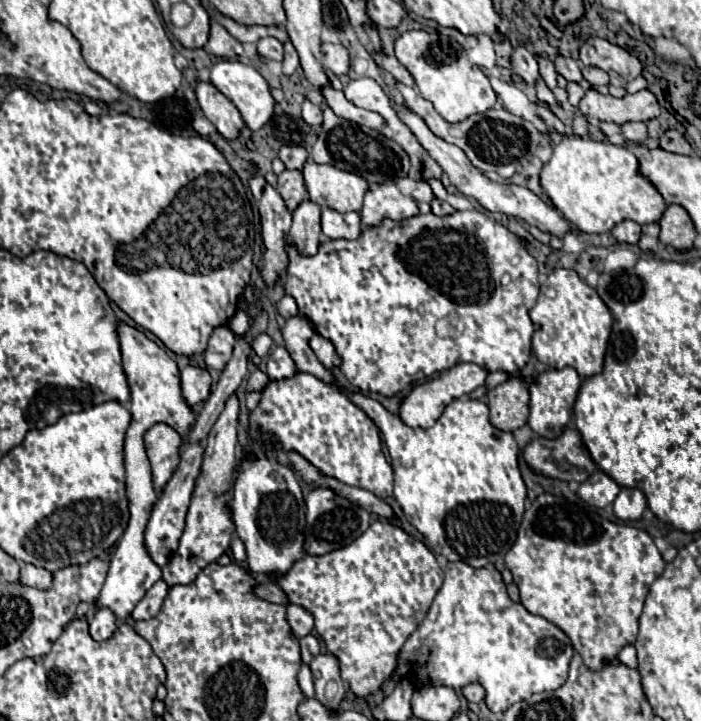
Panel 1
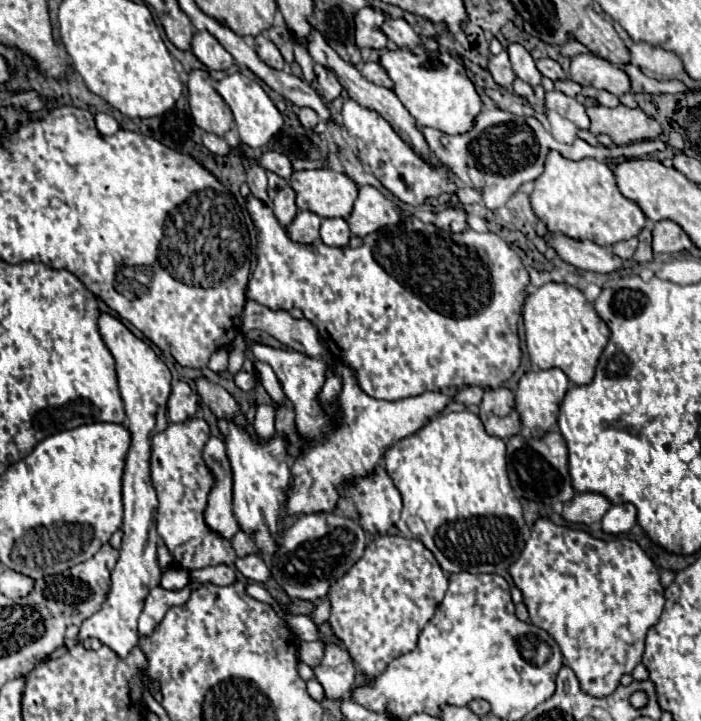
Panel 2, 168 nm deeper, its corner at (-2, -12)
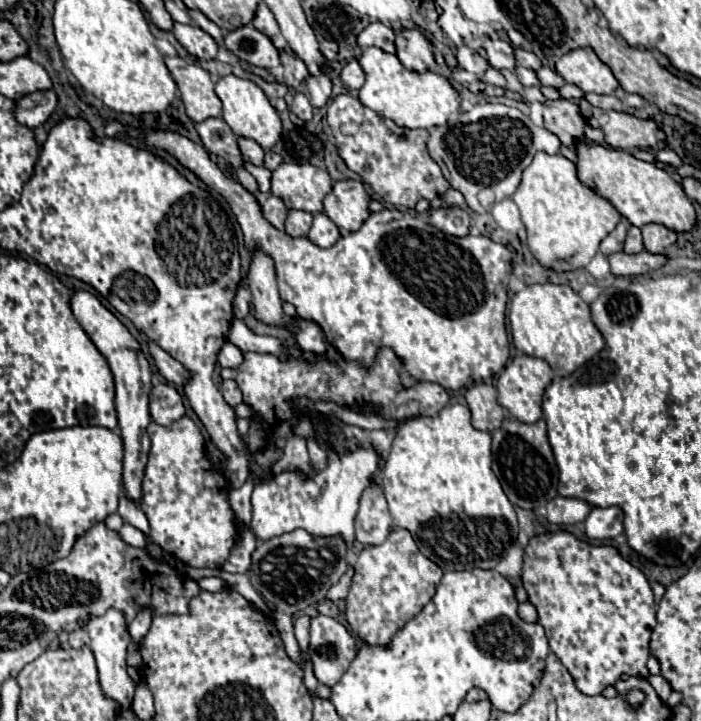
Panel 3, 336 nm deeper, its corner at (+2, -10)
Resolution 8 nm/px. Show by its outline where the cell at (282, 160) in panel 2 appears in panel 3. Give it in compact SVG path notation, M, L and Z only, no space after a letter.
M237 138L237 144L239 144L239 150L241 150L241 156L245 162L251 162L255 166L263 166L263 148L255 142L255 140L249 140L249 138Z

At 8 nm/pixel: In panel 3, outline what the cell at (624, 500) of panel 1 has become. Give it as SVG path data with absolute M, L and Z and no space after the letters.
M617 506L591 508L585 518L585 534L591 540L613 540L623 532L623 510Z

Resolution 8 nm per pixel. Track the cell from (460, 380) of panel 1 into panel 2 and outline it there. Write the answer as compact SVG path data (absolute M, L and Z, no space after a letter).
M251 344L249 350L257 360L267 362L273 368L283 394L287 400L291 400L291 404L295 404L299 432L311 440L309 450L291 466L293 486L285 508L287 514L331 512L339 498L339 486L343 480L353 480L355 476L371 472L371 468L375 468L375 464L383 458L387 446L395 444L395 440L417 434L433 416L441 414L443 408L453 402L453 396L443 392L423 392L419 396L409 396L395 402L375 400L359 388L353 372L345 364L339 364L339 374L343 376L343 420L335 424L323 416L323 410L319 404L315 404L315 396L325 382L327 364L323 358L315 360L309 356L299 356L299 352L277 350L261 344Z

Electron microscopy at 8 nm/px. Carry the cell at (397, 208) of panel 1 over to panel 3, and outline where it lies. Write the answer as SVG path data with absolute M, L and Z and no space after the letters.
M339 180L339 182L333 182L331 192L323 200L323 214L327 214L329 220L335 222L335 226L339 230L355 232L367 220L367 214L369 214L367 204L369 204L369 196L367 196L367 192L359 180Z

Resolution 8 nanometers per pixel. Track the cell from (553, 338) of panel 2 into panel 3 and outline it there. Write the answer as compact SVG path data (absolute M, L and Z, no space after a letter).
M531 284L513 294L509 302L509 324L515 348L523 354L543 358L557 376L573 374L605 346L603 336L591 320L589 304L563 284Z

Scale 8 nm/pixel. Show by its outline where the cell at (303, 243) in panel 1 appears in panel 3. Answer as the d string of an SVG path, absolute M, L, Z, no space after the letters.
M291 210L287 214L287 220L285 220L285 232L291 236L291 238L299 238L299 236L305 236L311 228L311 220L313 216L309 212L303 212L303 210Z

